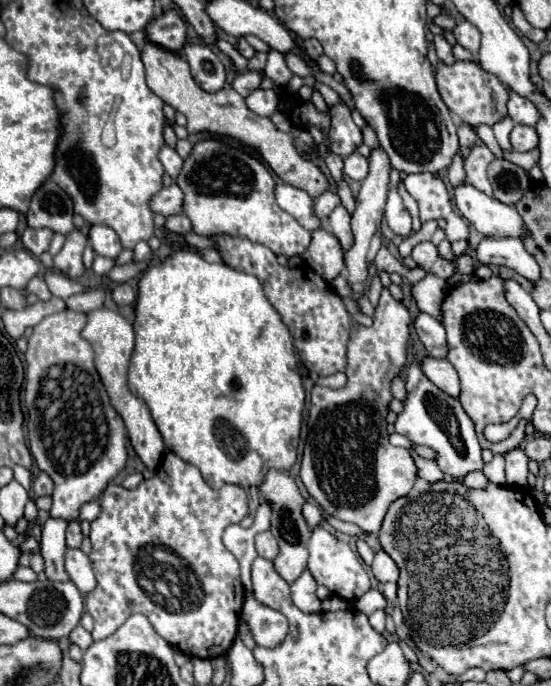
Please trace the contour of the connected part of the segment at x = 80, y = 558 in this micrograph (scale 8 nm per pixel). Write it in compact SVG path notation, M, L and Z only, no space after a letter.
M66 549L66 573L70 575L72 583L80 589L80 593L88 593L96 587L92 563L82 549Z

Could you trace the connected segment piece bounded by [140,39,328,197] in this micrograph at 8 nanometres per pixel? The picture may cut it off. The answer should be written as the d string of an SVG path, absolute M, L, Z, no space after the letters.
M148 39L144 41L140 55L142 55L142 63L146 67L148 87L164 103L172 105L176 111L186 115L186 119L188 119L186 129L190 133L210 131L210 133L230 135L246 147L256 147L262 160L272 167L272 171L284 183L306 191L310 197L318 197L320 193L324 193L328 189L328 181L322 175L322 171L310 159L306 159L298 153L298 149L294 145L294 137L290 133L282 133L280 129L276 129L276 125L270 121L270 117L260 117L260 115L252 113L246 107L242 95L236 93L230 85L226 85L224 89L220 89L216 93L208 93L208 91L200 89L198 83L192 79L188 63L184 61L184 57L180 53L174 53Z

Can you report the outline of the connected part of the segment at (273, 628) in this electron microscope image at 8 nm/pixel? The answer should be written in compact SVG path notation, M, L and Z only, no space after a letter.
M252 595L246 597L240 619L248 625L254 641L262 647L280 645L284 641L284 635L288 633L288 621L284 619L284 615L280 615L280 611L276 609L264 607Z

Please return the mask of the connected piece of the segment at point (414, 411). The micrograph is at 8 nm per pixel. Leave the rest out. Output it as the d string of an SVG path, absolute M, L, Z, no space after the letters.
M410 365L406 371L406 399L402 401L404 409L398 413L394 429L408 437L414 445L432 447L436 451L436 465L442 473L450 475L452 479L462 479L472 471L480 471L484 461L480 457L480 443L474 431L472 419L462 409L460 401L448 393L442 393L428 377L420 371L420 365Z

